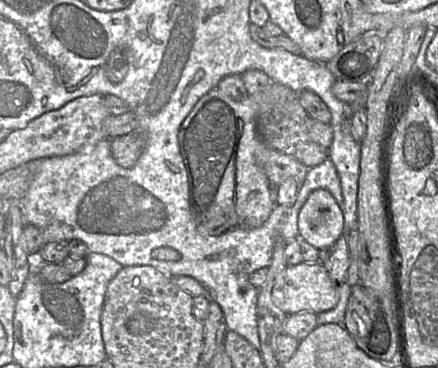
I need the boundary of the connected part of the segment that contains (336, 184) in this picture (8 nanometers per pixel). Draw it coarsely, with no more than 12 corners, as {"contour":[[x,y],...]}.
{"contour":[[328,157],[309,168],[289,212],[289,227],[298,235],[298,214],[309,194],[326,189],[342,211],[340,178]]}

